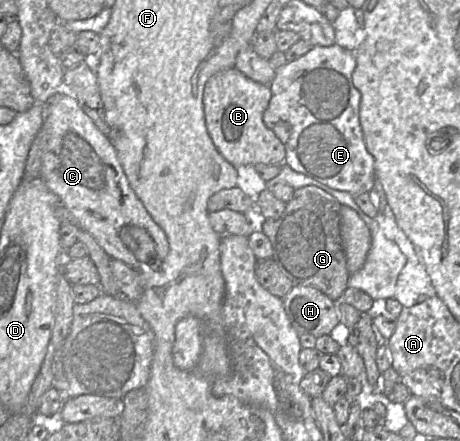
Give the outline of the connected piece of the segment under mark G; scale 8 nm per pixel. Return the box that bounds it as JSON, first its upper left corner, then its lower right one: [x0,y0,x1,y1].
[261,186,350,302]

